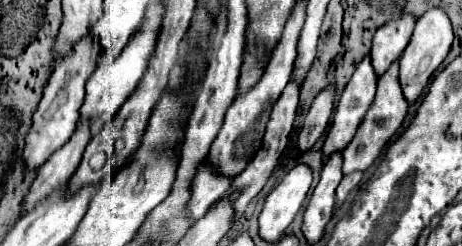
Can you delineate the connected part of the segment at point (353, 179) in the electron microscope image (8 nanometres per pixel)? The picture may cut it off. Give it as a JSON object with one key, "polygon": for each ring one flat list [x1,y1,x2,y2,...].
{"polygon":[[351,172,351,174,343,176,343,180,341,180,339,188,337,188,337,204,343,204,343,202,345,202,347,194,359,184,361,176,363,176,363,172]]}

